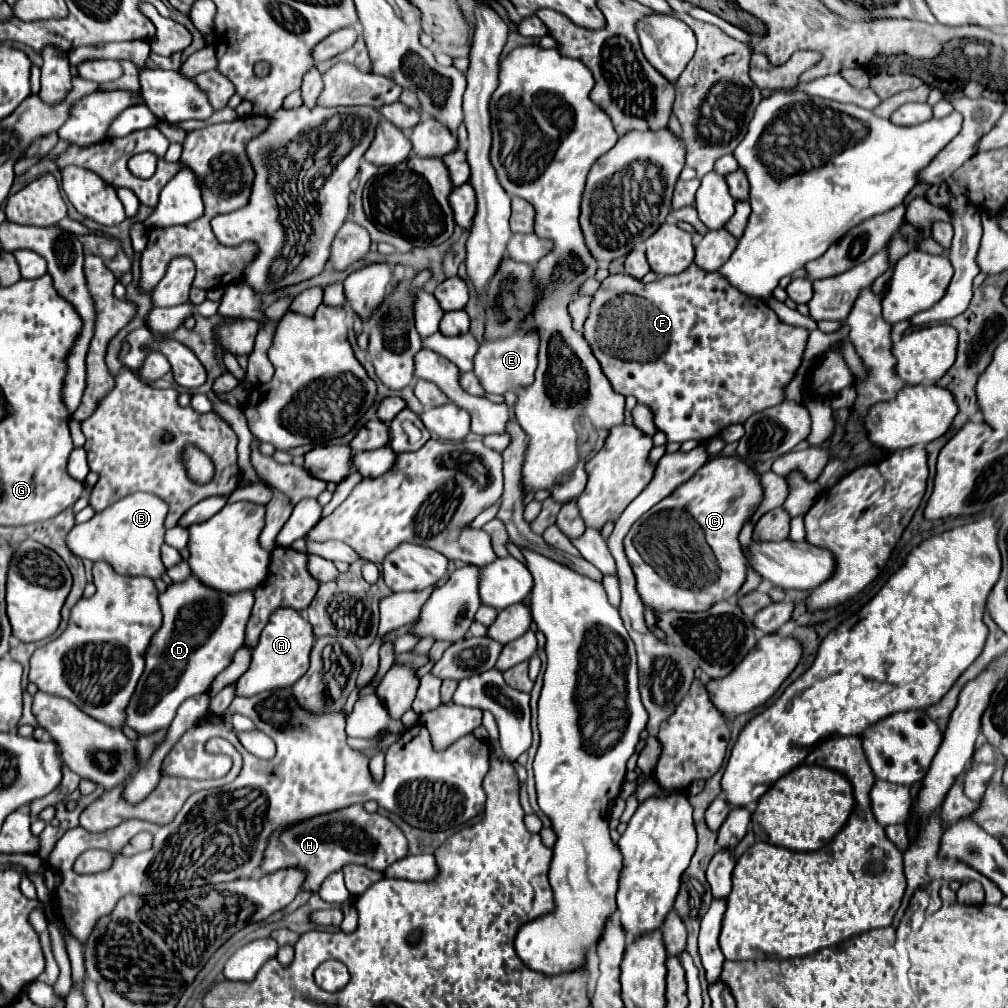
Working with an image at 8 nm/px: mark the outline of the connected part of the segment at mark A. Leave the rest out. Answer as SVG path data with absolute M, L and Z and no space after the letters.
M278 609L276 613L272 613L268 625L260 635L258 645L252 651L248 671L236 683L236 695L252 697L268 689L290 689L308 671L308 657L312 645L312 625L308 625L308 621L292 609Z

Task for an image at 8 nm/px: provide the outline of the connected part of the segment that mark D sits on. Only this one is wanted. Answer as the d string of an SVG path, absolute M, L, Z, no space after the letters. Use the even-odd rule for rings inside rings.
M196 577L172 583L160 595L164 623L146 653L146 669L126 709L126 725L138 735L150 735L172 723L180 703L192 695L206 693L218 673L244 645L244 629L254 605L252 591L226 595L206 589Z

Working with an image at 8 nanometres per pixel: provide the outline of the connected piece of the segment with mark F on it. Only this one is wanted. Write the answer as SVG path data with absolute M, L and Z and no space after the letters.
M694 263L688 269L684 269L684 273L660 277L660 279L656 279L652 283L642 283L640 279L628 277L628 273L608 275L602 281L600 289L592 295L590 313L588 313L588 319L584 323L584 331L582 333L584 333L584 339L588 341L588 345L592 347L594 357L602 365L602 371L608 377L610 385L614 387L614 391L618 391L618 393L622 393L626 397L634 395L638 399L638 403L646 403L652 409L652 413L654 413L656 427L666 433L670 443L672 441L684 443L688 439L706 441L706 439L714 437L720 429L724 429L724 427L728 427L732 423L744 423L750 415L784 401L782 387L786 383L790 383L790 379L794 377L796 369L800 367L804 345L806 345L806 339L808 339L808 331L806 329L782 323L776 317L776 313L764 301L756 301L754 297L744 297L744 293L736 293L736 289L732 289L732 285L728 285L728 281L724 281L724 277L720 277L720 273L704 273Z

